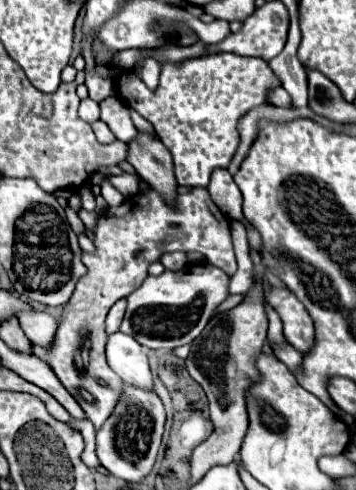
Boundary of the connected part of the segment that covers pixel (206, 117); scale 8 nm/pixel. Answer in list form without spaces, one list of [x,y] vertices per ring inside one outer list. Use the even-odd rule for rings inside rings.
[[[233,53],[195,57],[183,63],[163,63],[161,81],[153,91],[145,89],[145,83],[137,79],[135,71],[121,73],[117,83],[119,97],[153,125],[163,145],[171,151],[175,179],[177,185],[183,187],[207,187],[211,171],[229,165],[239,145],[239,117],[251,107],[263,105],[265,95],[279,85],[263,59]]]

